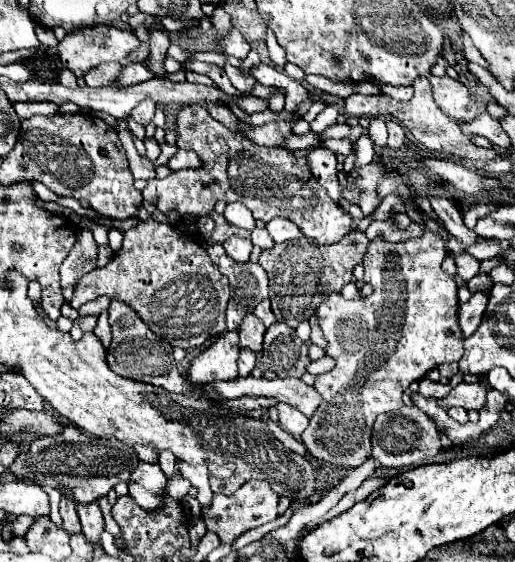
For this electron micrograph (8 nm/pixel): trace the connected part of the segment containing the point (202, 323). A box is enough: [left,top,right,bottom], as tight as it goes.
[70,218,230,350]

